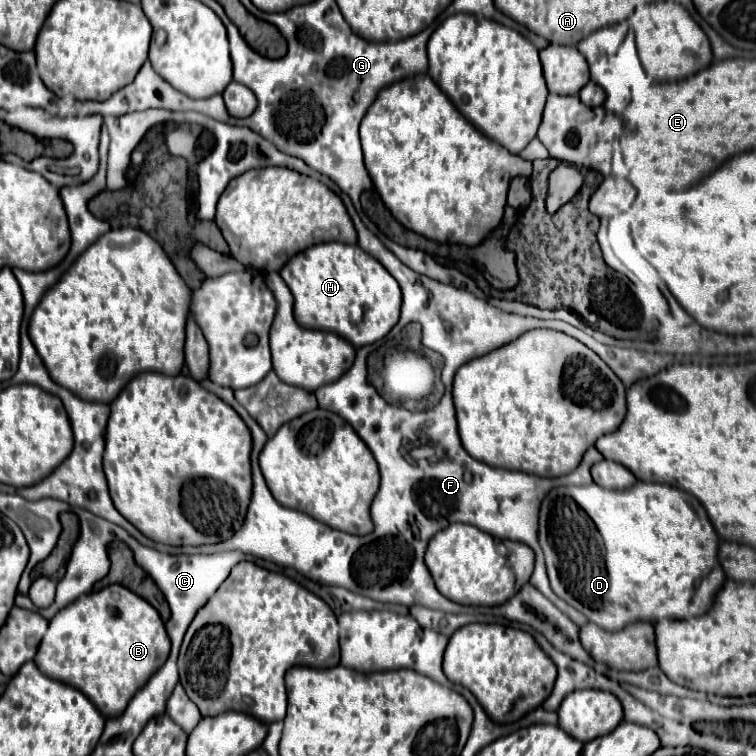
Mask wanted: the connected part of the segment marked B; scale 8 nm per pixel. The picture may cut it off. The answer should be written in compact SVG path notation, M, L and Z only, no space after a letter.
M109 584L99 592L79 596L51 618L35 664L49 678L81 690L105 718L113 718L165 664L169 648L171 640L157 610L125 586Z

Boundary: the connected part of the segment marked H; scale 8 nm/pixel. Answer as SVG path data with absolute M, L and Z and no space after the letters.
M315 244L295 254L279 274L295 298L295 320L299 320L303 328L335 332L355 348L381 340L399 320L399 284L381 262L363 252L357 244Z

